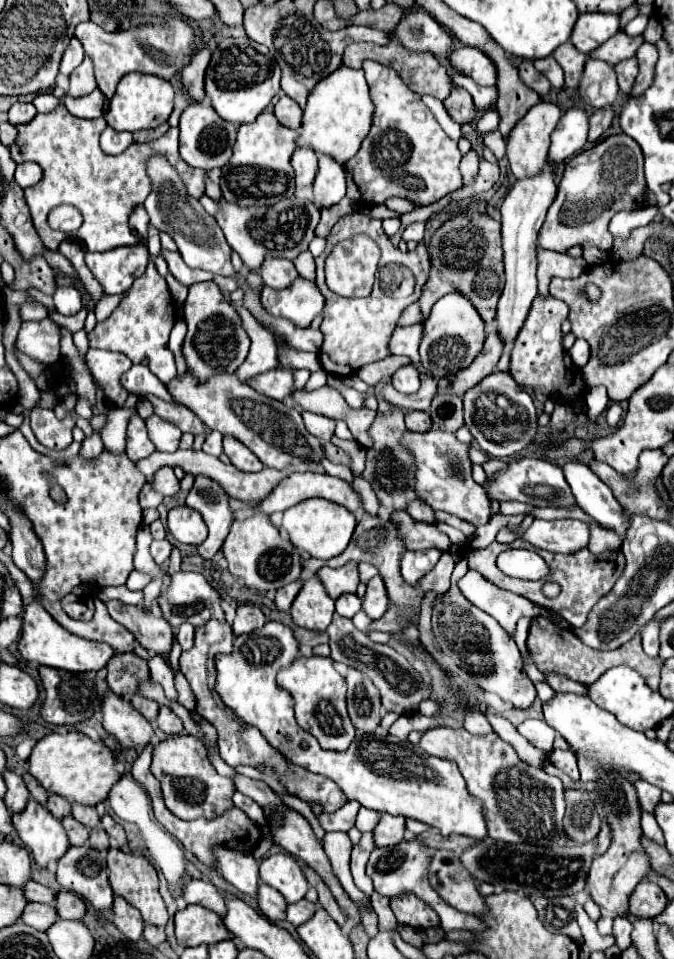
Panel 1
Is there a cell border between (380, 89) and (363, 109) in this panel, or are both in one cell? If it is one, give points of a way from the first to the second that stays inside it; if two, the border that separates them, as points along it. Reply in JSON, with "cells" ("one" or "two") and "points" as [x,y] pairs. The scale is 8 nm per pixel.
{"cells":"two","points":[[344,164],[359,152],[363,139],[369,134],[375,112],[375,104],[370,94],[370,87],[365,79],[362,68]]}

